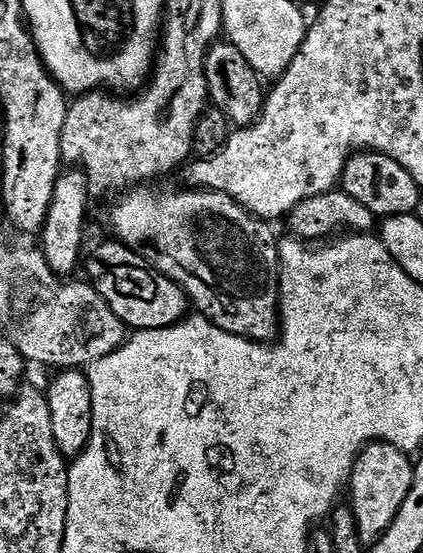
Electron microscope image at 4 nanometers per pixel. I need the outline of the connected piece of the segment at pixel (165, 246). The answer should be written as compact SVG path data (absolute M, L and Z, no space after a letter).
M134 187L129 191L123 192L122 197L114 205L114 210L110 213L110 225L114 228L114 233L119 237L117 240L121 242L127 250L139 249L142 252L141 260L149 263L153 268L158 269L168 279L175 281L182 290L185 291L189 304L194 305L199 314L206 320L214 322L224 331L228 331L237 337L246 337L250 341L261 341L270 343L279 336L280 333L280 262L278 260L278 243L279 238L274 237L274 233L269 224L263 221L261 217L254 214L239 203L236 199L232 199L223 193L214 193L210 189L199 189L197 187L185 187L186 189L174 189L171 193L165 193L162 189L150 189L154 187Z

